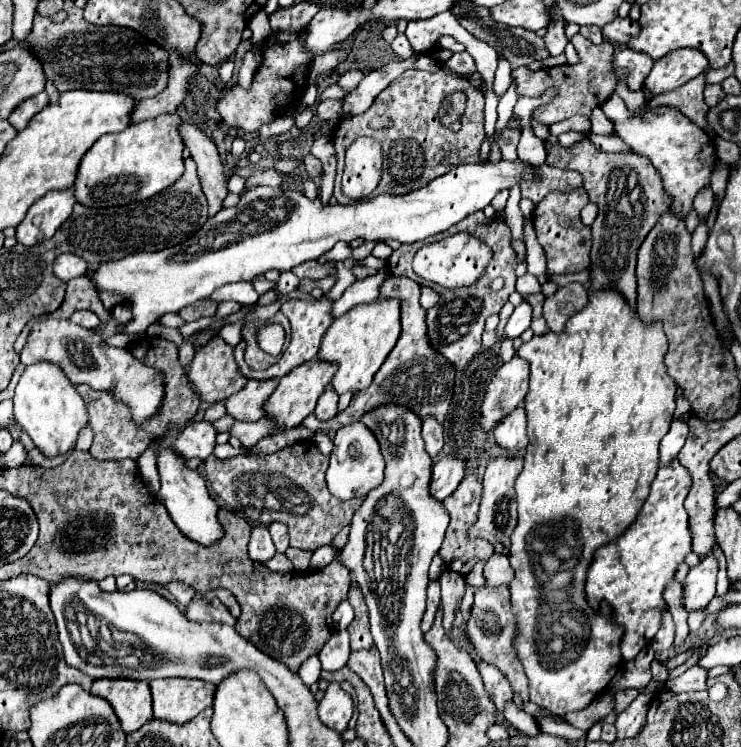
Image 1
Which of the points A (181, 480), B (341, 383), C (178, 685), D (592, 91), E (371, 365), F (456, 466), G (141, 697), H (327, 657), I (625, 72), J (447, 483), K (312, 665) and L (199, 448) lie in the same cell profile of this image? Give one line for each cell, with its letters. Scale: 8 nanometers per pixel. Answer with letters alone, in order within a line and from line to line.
A
B E
C
D
F J
G
H
I
K
L

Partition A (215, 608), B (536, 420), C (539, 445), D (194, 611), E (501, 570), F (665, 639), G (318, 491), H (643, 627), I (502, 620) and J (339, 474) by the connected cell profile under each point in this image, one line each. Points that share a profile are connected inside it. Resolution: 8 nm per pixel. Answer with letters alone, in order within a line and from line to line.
A D
B C
E
F
G
H
I
J

